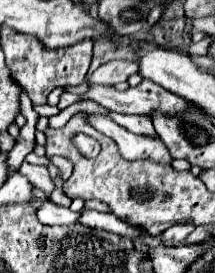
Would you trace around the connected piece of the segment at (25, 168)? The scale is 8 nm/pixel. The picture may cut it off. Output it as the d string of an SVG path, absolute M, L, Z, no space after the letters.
M22 163L20 165L20 169L18 169L30 183L32 183L32 187L36 187L36 189L40 189L42 193L46 193L46 195L50 195L52 193L52 189L54 189L54 183L52 183L52 179L48 177L48 171L46 171L46 167L40 167L40 165L30 165L30 163Z

